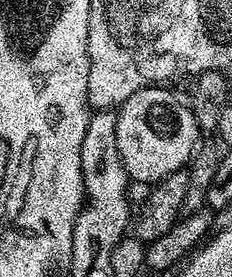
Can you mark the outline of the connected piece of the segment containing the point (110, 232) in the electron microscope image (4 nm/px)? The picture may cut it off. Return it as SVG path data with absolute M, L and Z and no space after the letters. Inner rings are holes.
M97 110L90 115L87 122L87 134L83 134L83 154L81 155L81 173L87 203L77 215L78 241L86 240L97 248L108 250L113 248L122 236L126 235L131 224L131 208L129 212L129 196L125 191L131 185L131 177L123 166L119 154L119 142L115 142L117 113L113 110ZM96 192L105 192L105 196L93 196Z

